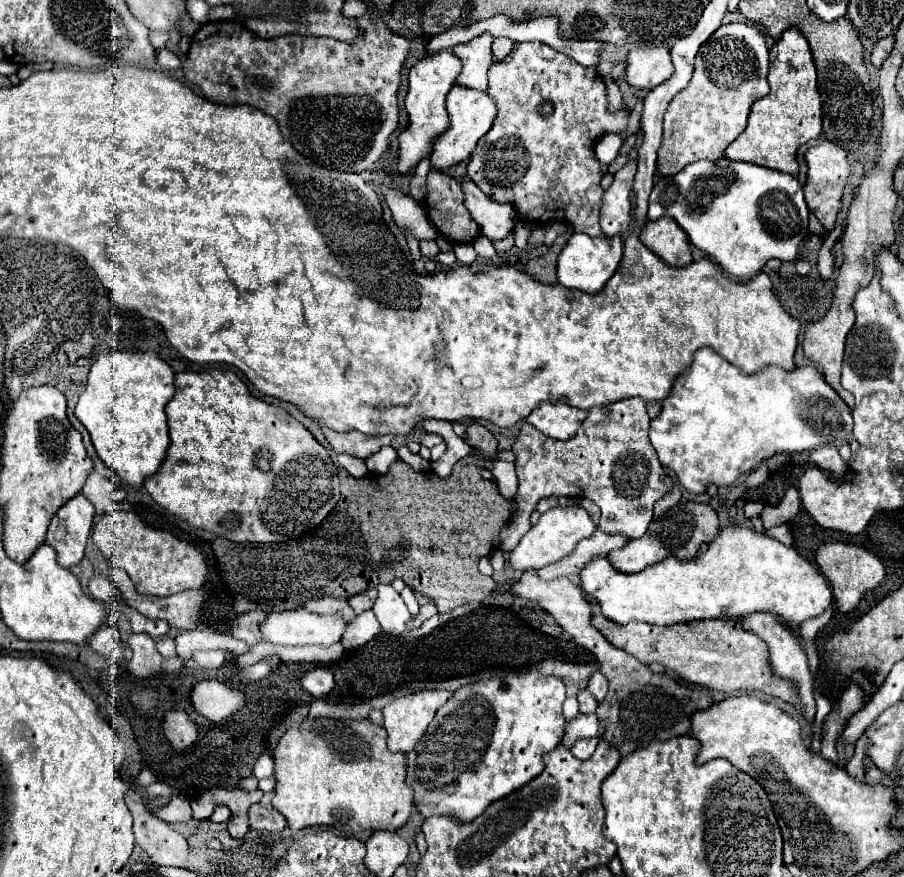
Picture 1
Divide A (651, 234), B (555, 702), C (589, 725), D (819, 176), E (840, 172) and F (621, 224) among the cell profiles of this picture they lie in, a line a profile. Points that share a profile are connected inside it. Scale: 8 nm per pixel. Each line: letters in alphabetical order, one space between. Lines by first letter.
A
B
C
D E
F

